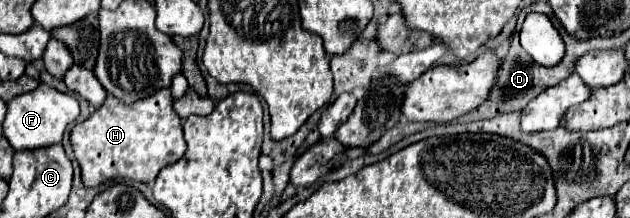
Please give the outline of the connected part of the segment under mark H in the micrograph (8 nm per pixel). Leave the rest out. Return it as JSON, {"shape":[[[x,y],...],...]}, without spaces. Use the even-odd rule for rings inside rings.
{"shape":[[[159,89],[135,105],[123,105],[107,95],[105,103],[83,123],[77,123],[69,135],[73,155],[79,161],[85,187],[97,187],[111,179],[135,179],[153,183],[159,171],[179,161],[185,153],[181,119],[173,111],[171,89]]]}

